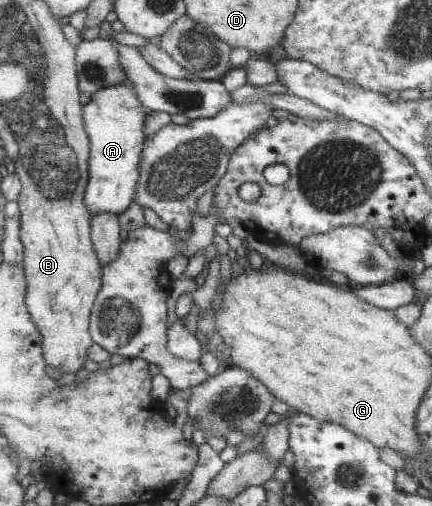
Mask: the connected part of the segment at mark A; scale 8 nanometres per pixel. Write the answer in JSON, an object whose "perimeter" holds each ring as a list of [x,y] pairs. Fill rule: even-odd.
{"perimeter":[[[127,81],[99,89],[83,106],[83,120],[89,136],[89,181],[84,200],[92,215],[100,212],[122,214],[136,192],[140,178],[139,164],[144,149],[146,114],[133,86]]]}

